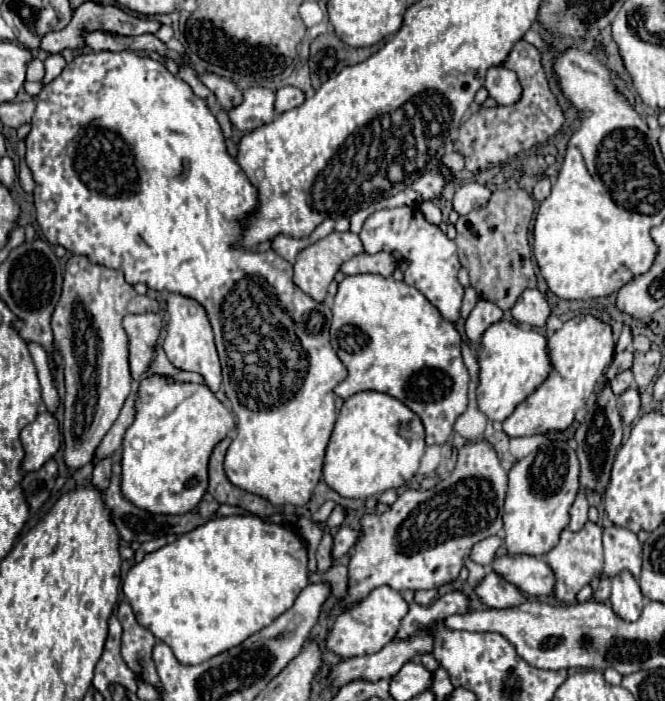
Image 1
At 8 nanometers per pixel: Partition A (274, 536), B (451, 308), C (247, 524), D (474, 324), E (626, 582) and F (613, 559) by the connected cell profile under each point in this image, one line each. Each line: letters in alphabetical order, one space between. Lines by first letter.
A C
B
D
E
F

